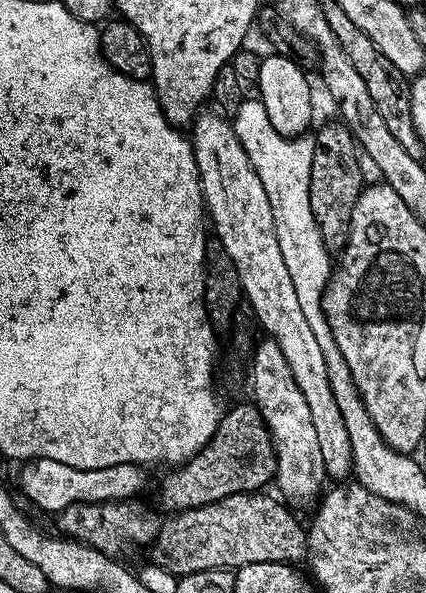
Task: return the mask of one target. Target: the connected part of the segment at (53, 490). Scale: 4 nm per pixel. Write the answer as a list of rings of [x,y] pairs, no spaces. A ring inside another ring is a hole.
[[[35,457],[25,460],[18,481],[22,492],[41,512],[55,515],[73,503],[125,501],[135,498],[146,481],[145,468],[134,463],[120,463],[111,467],[82,469],[56,459]]]

